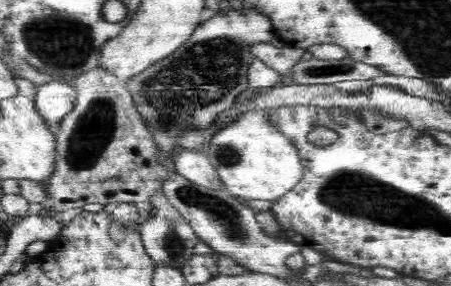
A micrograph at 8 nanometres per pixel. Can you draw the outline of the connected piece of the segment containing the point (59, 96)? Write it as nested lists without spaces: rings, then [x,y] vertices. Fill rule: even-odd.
[[[56,80],[38,86],[35,107],[49,129],[55,133],[59,121],[73,111],[75,99],[76,91],[71,83]]]

